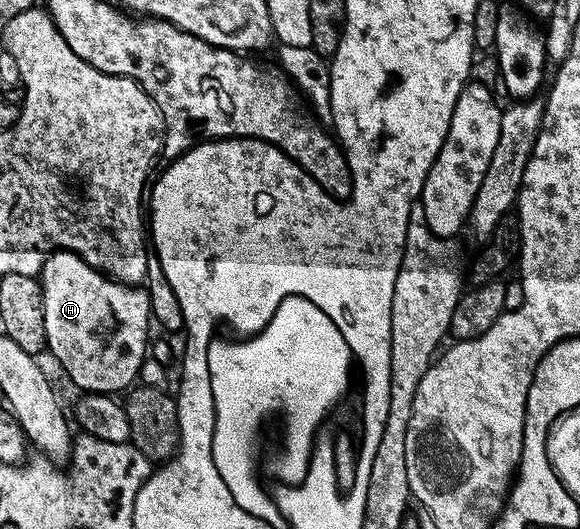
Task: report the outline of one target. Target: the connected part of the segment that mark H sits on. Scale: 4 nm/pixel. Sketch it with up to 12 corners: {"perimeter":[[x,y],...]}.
{"perimeter":[[49,253],[47,349],[77,391],[137,381],[147,289]]}

